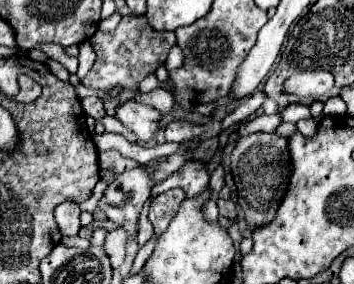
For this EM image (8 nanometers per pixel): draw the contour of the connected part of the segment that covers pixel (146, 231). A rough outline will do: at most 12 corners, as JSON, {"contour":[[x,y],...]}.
{"contour":[[151,200],[143,206],[139,218],[139,246],[153,236],[153,226],[147,218]]}

